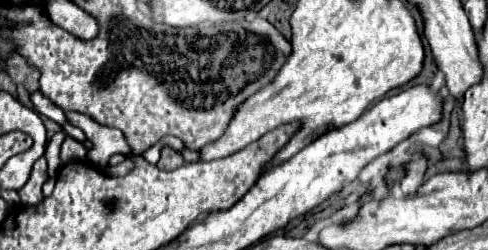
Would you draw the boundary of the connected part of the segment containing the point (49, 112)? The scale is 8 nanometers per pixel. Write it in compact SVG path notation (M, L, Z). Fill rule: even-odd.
M33 92L33 94L31 94L31 100L33 100L33 104L37 106L39 114L43 114L43 116L52 120L54 120L54 112L64 112L61 108L57 108L49 98L43 96L41 92Z

